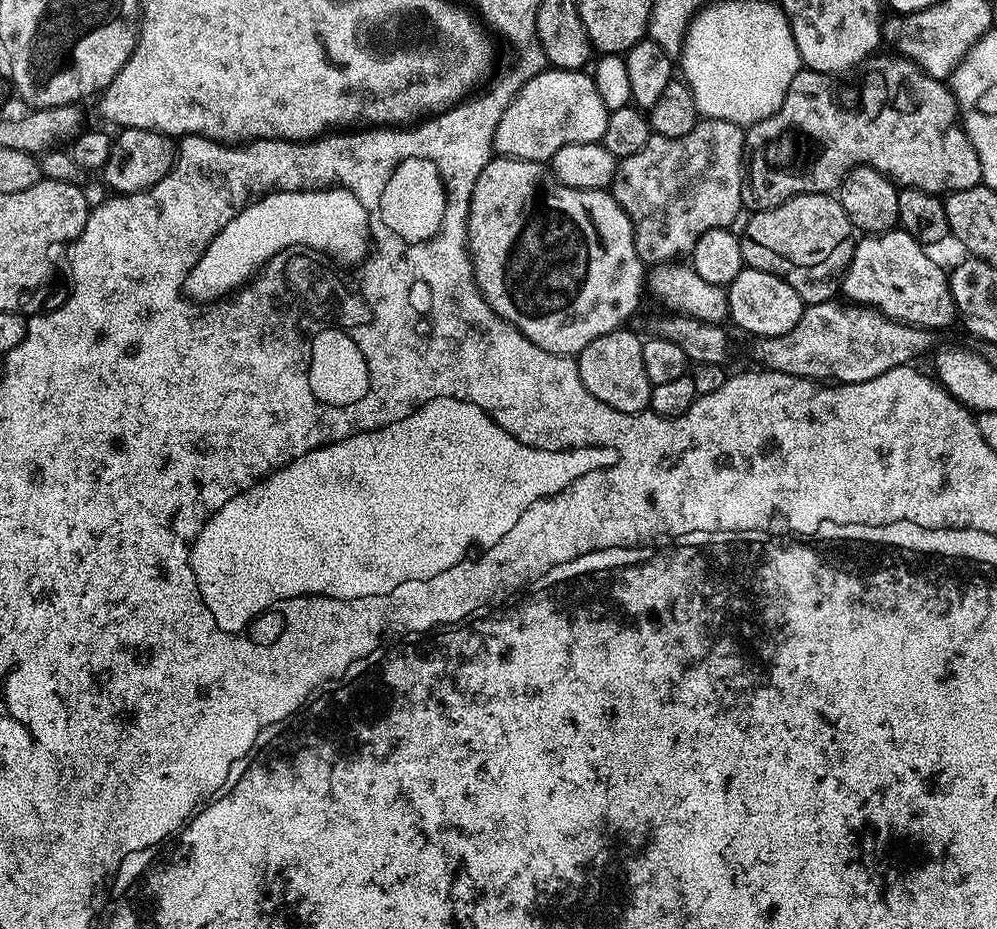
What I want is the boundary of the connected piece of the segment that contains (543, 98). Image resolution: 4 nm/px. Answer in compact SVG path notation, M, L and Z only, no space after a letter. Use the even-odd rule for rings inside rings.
M552 68L523 81L498 122L495 151L519 160L548 162L562 146L603 141L609 111L602 102L602 94L598 94L595 79L586 73Z

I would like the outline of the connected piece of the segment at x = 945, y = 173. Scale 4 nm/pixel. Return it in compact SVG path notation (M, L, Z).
M899 54L879 56L875 57L875 60L877 59L876 65L865 74L864 81L860 84L860 109L857 112L847 112L846 109L840 108L839 102L832 97L832 92L828 89L829 77L825 73L801 70L798 74L794 74L794 82L790 82L788 93L782 102L782 106L778 106L778 110L774 114L770 114L770 118L760 120L757 124L753 124L747 129L746 156L750 161L750 196L756 199L755 207L757 209L773 208L782 202L786 202L792 196L805 196L808 192L835 193L840 187L841 180L844 179L844 173L858 167L859 164L865 164L874 170L878 170L883 176L887 176L889 180L897 185L937 194L966 190L967 188L977 187L981 183L980 159L974 150L974 146L969 142L961 121L958 119L958 105L956 97L952 95L951 87L945 81L935 80L934 77L921 72L919 66L906 56Z

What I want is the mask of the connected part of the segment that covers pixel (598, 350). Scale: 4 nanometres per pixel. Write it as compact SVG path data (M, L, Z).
M621 326L610 334L602 334L602 338L594 338L594 342L583 348L575 361L582 386L586 386L586 390L590 390L590 394L594 394L598 402L606 402L606 406L619 412L634 414L648 408L652 397L652 383L650 378L646 378L646 365L642 362L644 340L627 332L628 330Z

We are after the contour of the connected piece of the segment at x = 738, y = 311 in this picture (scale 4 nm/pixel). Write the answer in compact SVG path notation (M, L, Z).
M747 266L741 268L740 273L732 279L732 283L727 285L726 293L727 319L732 319L742 331L749 332L750 335L756 336L755 338L781 336L794 330L806 307L800 295L782 277Z

